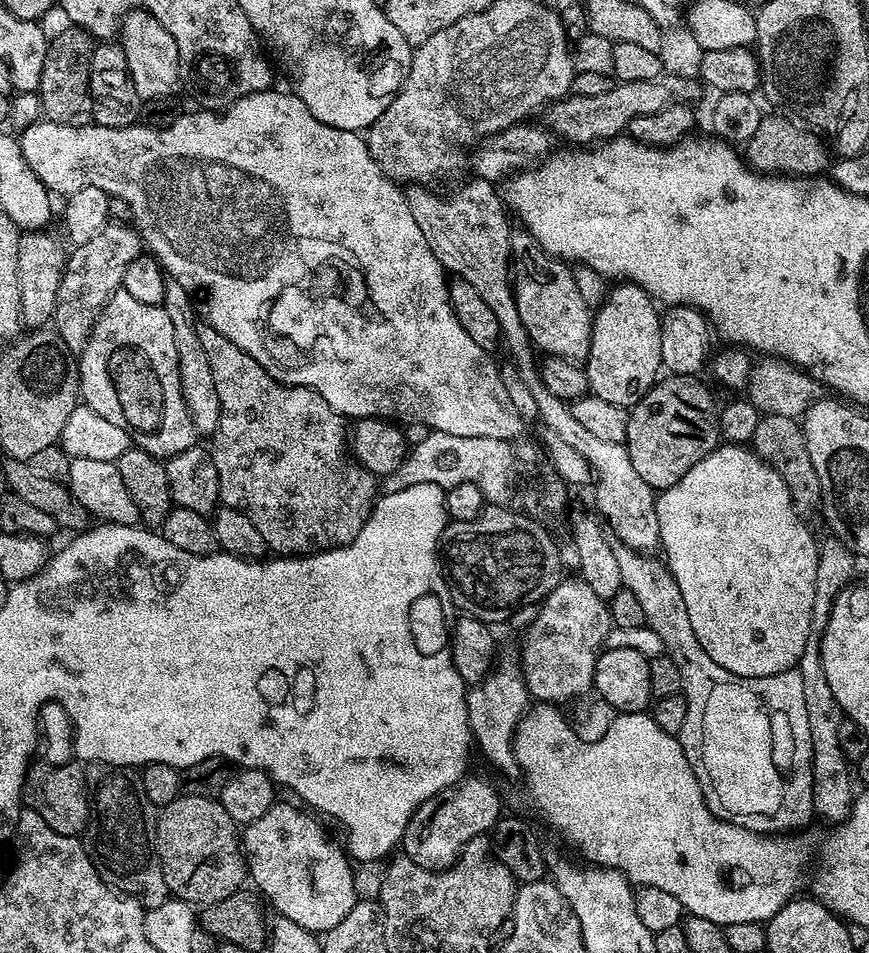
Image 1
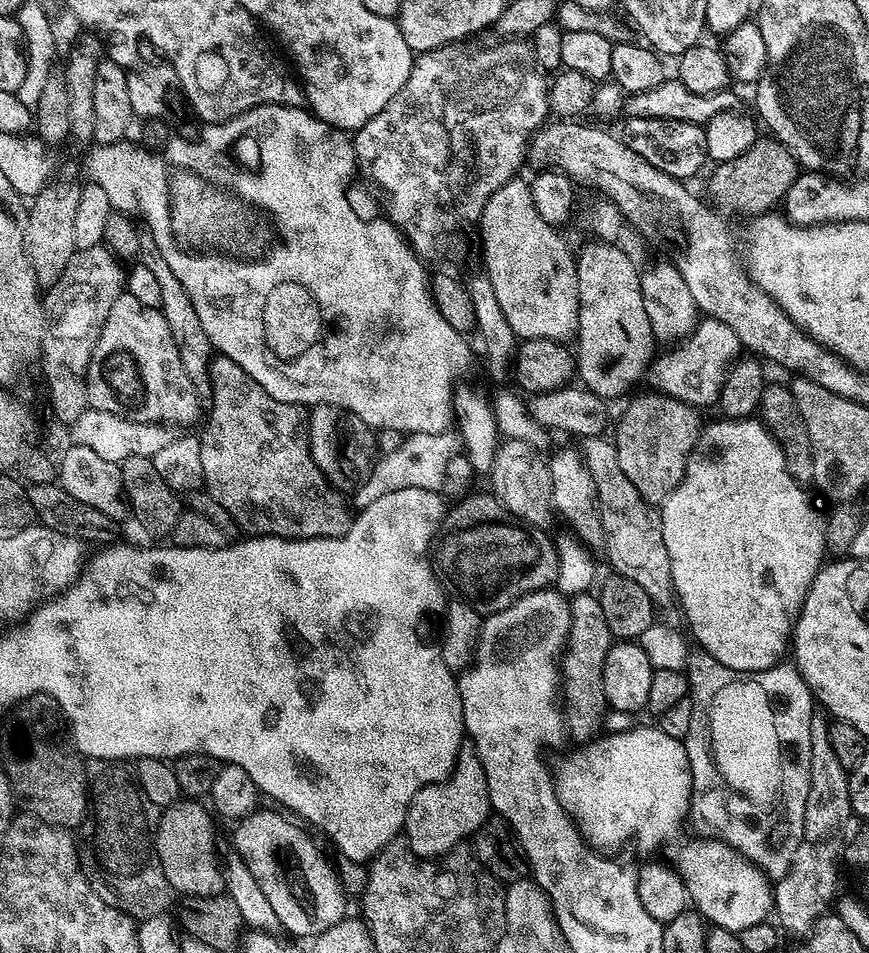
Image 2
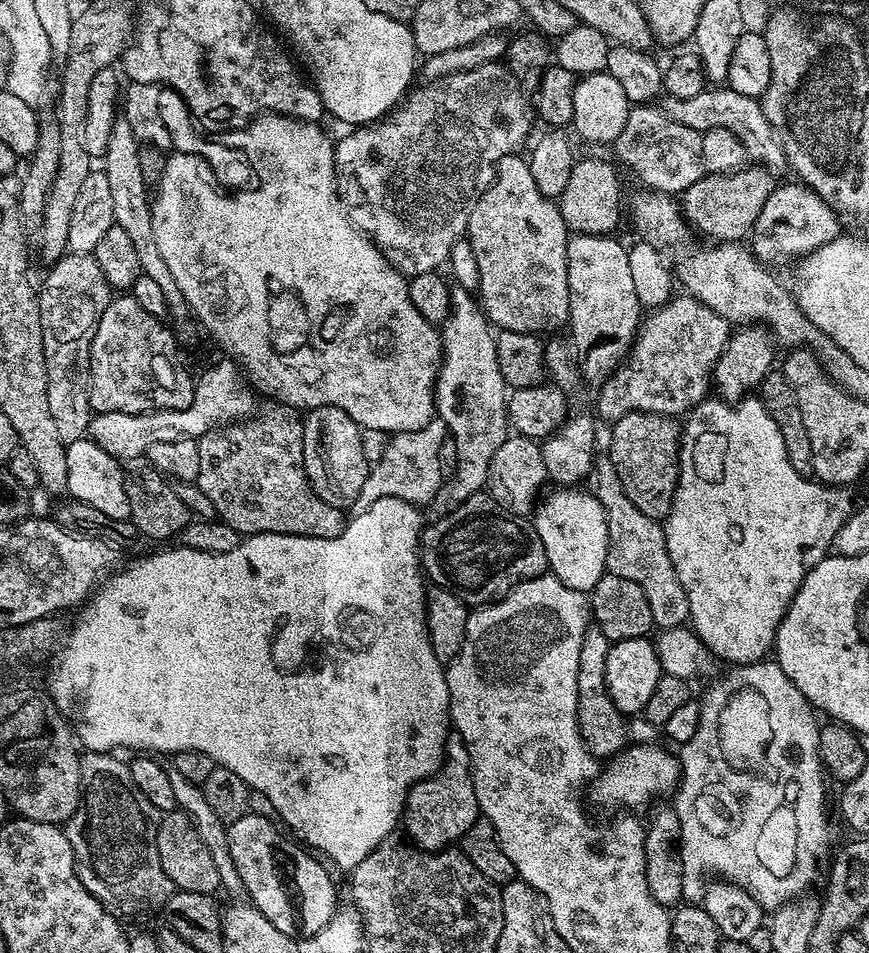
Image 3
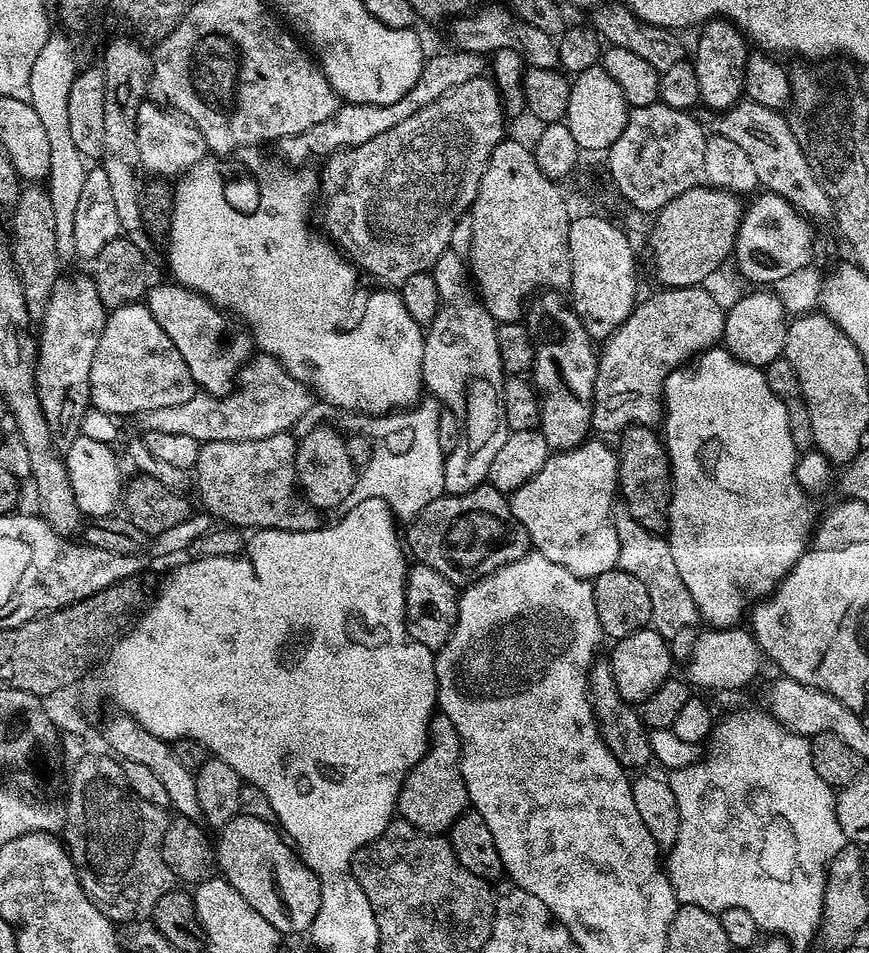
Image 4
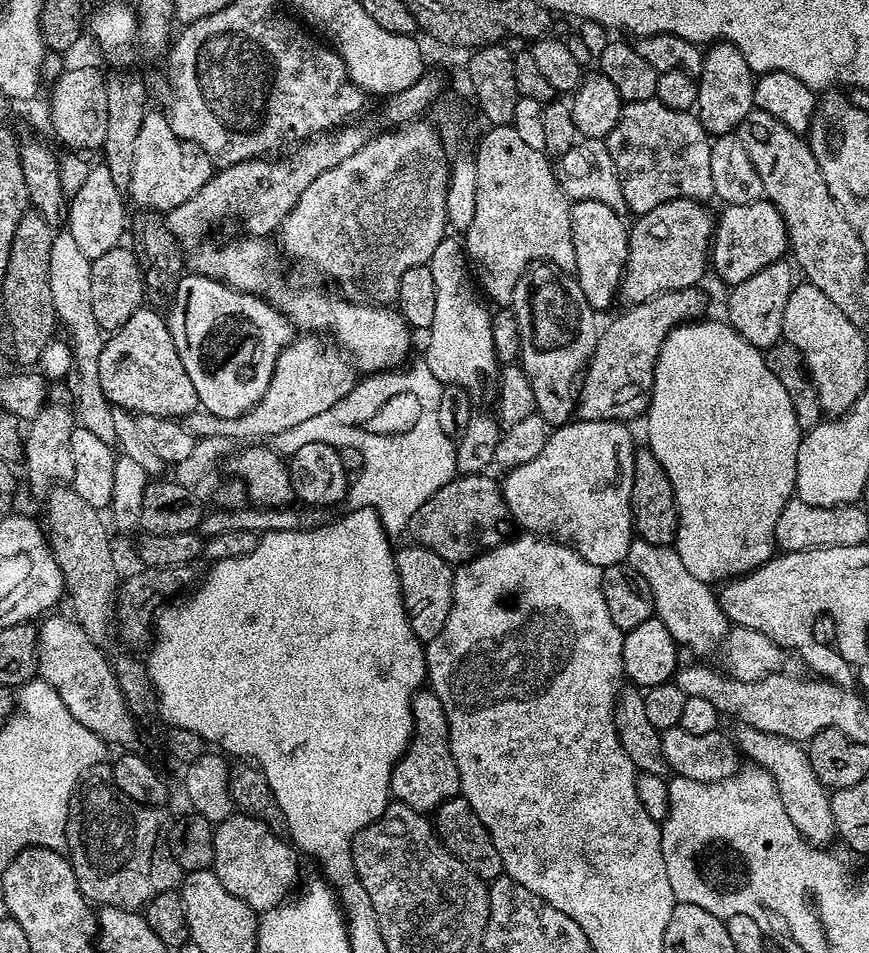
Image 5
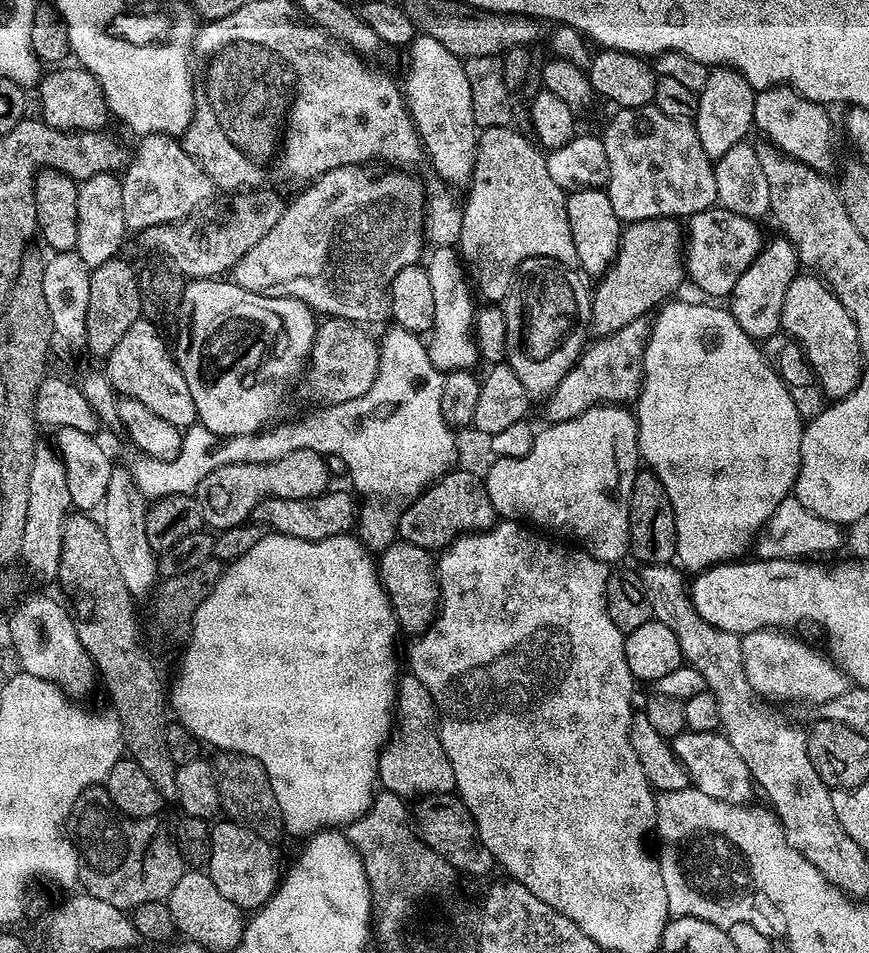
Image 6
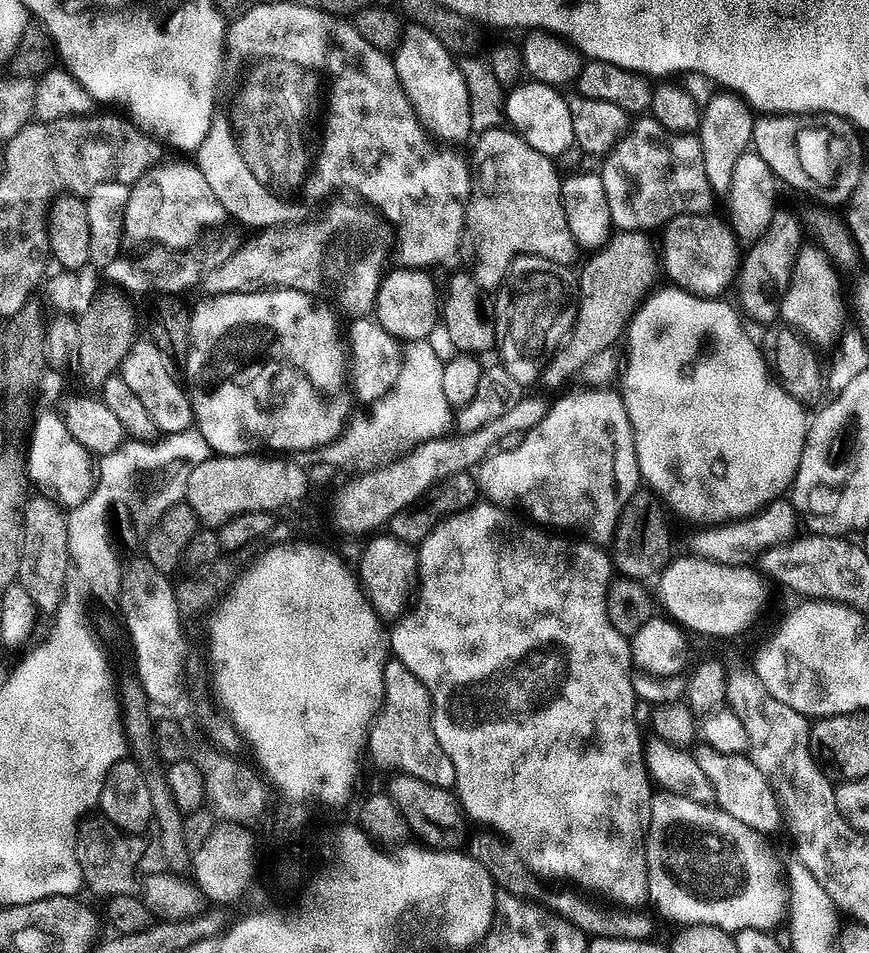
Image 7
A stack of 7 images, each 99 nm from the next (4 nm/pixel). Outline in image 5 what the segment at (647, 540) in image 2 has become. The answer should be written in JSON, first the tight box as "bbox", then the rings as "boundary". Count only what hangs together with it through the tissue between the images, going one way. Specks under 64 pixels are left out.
{"bbox":[626,539,730,658],"boundary":[[[633,539],[626,564],[648,583],[655,619],[664,623],[666,630],[670,630],[677,645],[684,647],[685,644],[690,651],[697,652],[700,658],[723,645],[730,631],[730,621],[720,609],[713,589],[694,578],[690,570],[682,566],[682,558],[678,558],[675,547]]]}

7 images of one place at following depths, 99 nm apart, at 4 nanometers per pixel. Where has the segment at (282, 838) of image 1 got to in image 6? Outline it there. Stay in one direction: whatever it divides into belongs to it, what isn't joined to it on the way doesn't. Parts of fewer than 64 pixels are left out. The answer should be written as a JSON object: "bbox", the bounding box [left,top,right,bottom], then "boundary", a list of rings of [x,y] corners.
{"bbox":[206,818,281,910],"boundary":[[[229,818],[221,824],[213,823],[212,845],[206,871],[208,877],[218,886],[222,898],[230,898],[241,910],[259,910],[276,893],[281,869],[276,869],[276,856],[272,853],[273,845],[263,840],[249,825],[236,823]]]}

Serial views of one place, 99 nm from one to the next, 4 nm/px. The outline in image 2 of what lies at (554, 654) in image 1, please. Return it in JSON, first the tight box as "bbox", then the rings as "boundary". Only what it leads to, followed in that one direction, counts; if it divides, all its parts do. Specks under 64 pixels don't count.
{"bbox":[562,594,614,742],"boundary":[[[581,594],[571,597],[570,613],[572,621],[566,637],[566,647],[562,652],[562,719],[569,737],[580,740],[576,742],[588,742],[602,728],[602,717],[606,711],[602,670],[614,639],[606,626],[602,606],[595,595]]]}

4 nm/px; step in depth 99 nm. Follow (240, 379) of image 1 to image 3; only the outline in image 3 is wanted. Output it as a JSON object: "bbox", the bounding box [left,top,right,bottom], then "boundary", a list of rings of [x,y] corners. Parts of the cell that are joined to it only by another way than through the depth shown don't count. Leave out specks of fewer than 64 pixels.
{"bbox":[194,403,345,538],"boundary":[[[276,403],[261,416],[253,415],[243,422],[221,426],[200,437],[196,441],[198,478],[194,483],[213,502],[216,516],[244,536],[265,532],[334,538],[342,534],[345,513],[314,494],[302,458],[304,422],[301,413],[293,405]]]}

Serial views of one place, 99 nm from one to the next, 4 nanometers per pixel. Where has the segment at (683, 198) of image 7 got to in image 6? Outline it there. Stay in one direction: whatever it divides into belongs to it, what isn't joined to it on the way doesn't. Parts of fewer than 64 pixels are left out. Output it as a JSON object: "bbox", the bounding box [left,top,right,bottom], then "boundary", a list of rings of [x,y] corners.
{"bbox":[602,106,717,224],"boundary":[[[655,106],[622,108],[613,113],[608,129],[602,132],[608,163],[606,191],[622,222],[633,224],[663,216],[687,218],[717,203],[713,161],[702,150],[689,121],[666,118]]]}

